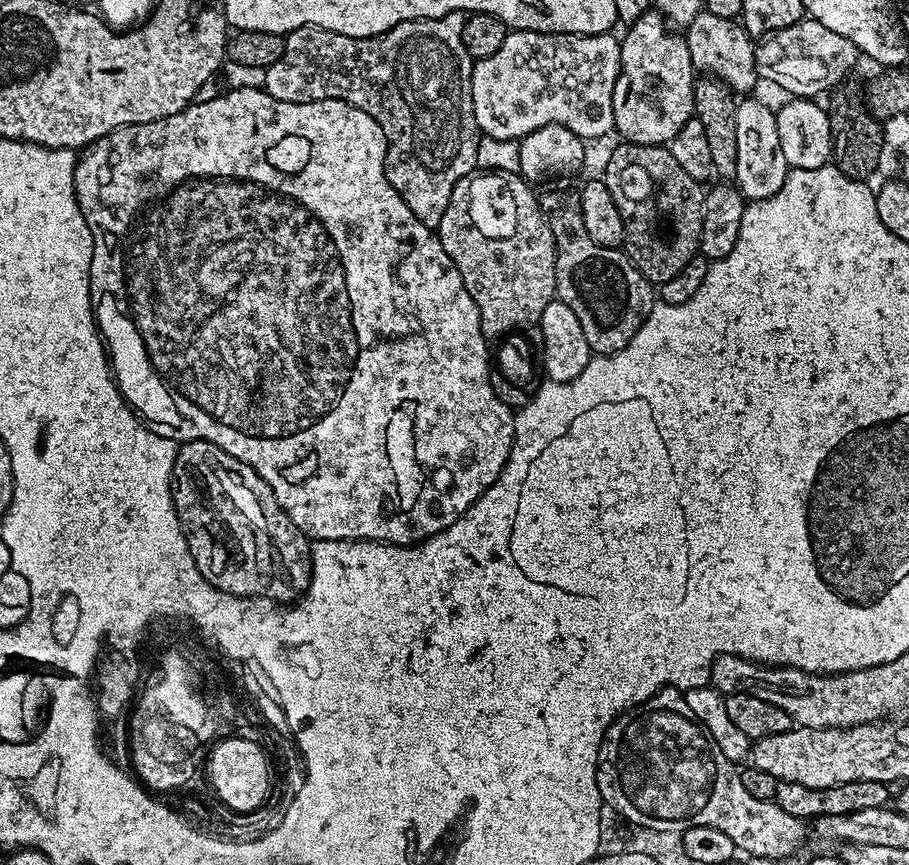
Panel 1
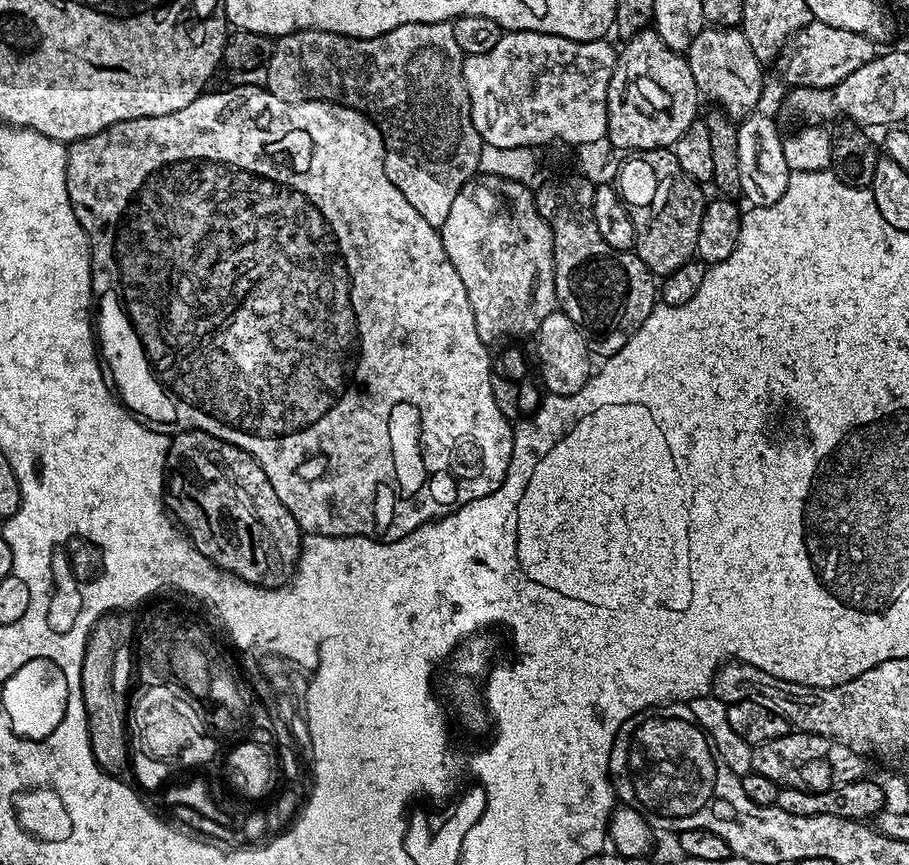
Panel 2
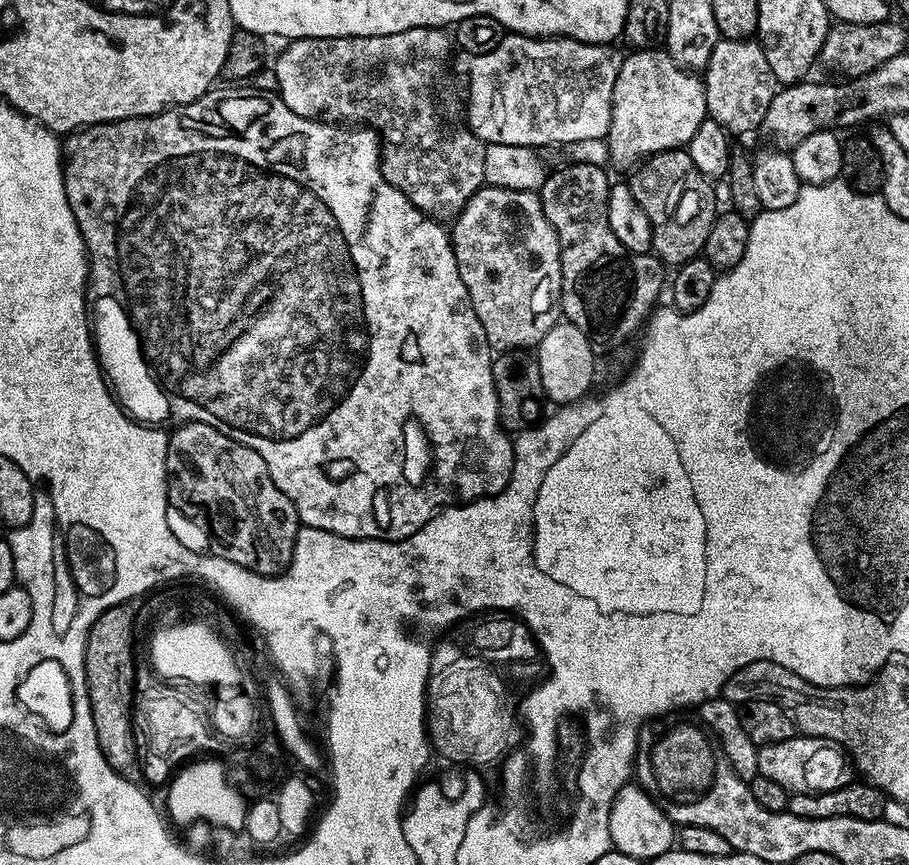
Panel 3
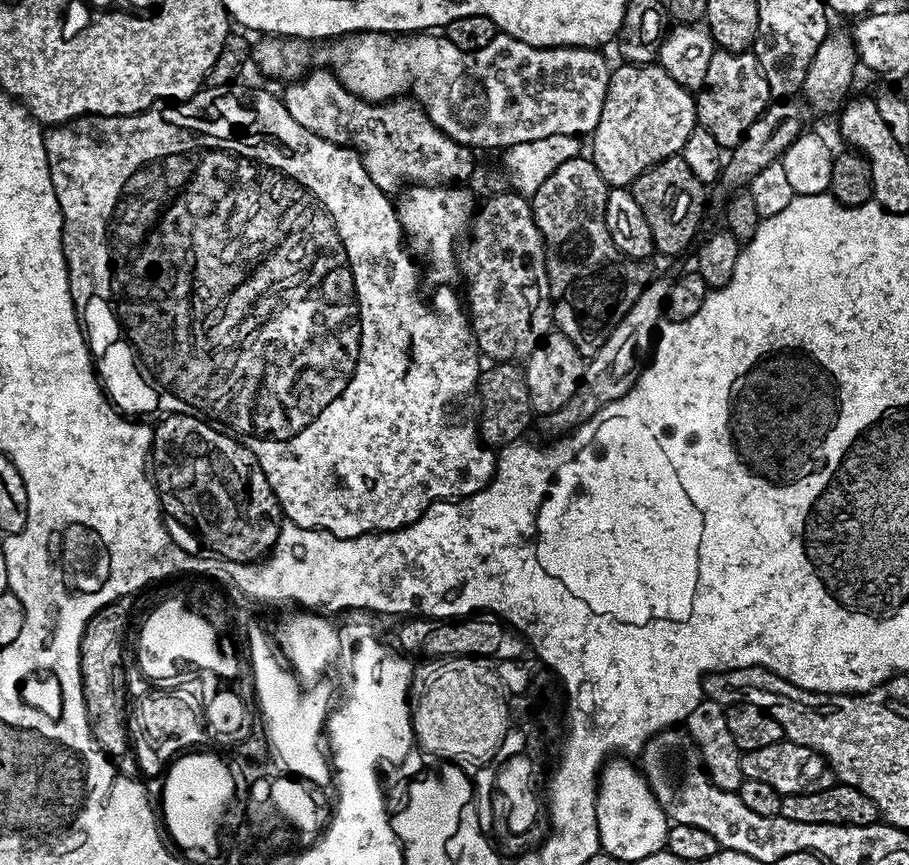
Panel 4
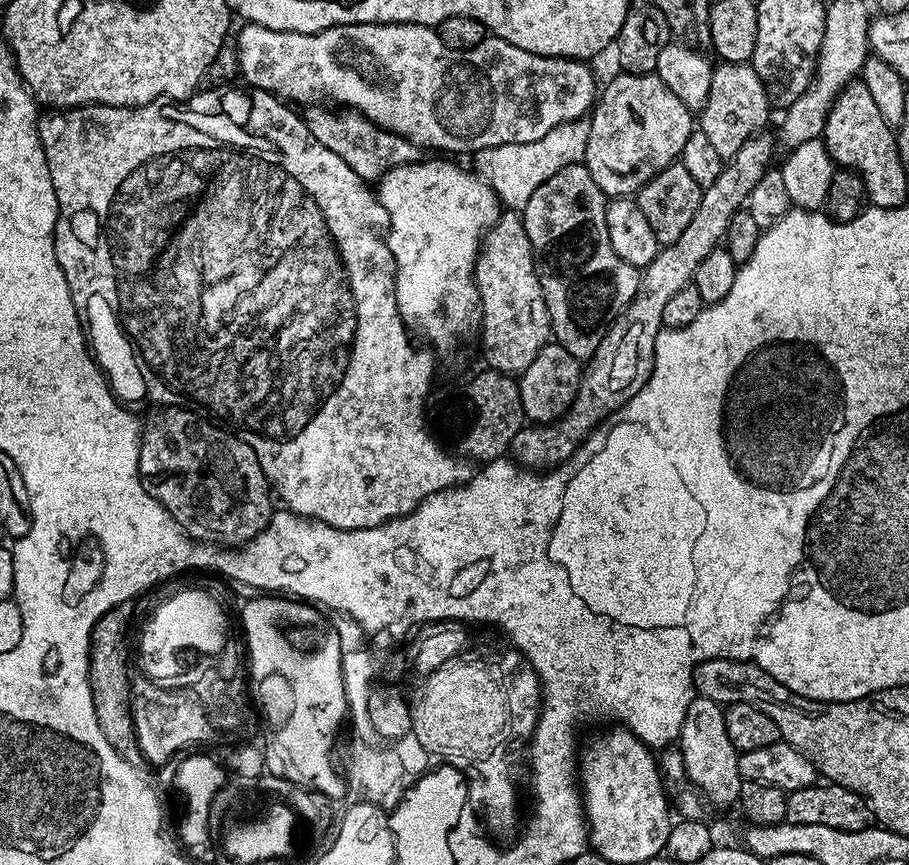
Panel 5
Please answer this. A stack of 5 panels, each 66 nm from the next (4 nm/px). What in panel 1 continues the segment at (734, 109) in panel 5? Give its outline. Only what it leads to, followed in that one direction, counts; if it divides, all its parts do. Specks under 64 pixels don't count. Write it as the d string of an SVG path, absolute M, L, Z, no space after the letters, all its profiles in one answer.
M702 10L696 15L694 22L688 24L686 39L693 69L718 77L722 82L726 82L736 94L751 93L748 91L758 84L756 44L739 19L718 18L718 14L710 14Z

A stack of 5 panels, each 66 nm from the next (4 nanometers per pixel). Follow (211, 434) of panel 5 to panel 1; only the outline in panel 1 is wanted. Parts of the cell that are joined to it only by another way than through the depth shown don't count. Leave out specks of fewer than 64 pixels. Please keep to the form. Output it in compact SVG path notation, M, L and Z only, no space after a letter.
M190 440L176 449L172 471L172 501L198 570L214 587L229 596L296 602L312 582L312 545L282 510L272 487L246 462L226 454L209 440Z

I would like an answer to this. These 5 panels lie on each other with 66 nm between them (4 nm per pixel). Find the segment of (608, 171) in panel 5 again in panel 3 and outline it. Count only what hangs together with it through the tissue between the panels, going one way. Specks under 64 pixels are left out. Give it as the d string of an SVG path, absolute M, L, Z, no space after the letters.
M632 50L625 60L619 61L616 79L612 81L612 108L608 122L608 156L616 164L643 161L656 152L671 152L687 145L688 139L706 118L704 86L699 75L679 68L668 57L667 51Z

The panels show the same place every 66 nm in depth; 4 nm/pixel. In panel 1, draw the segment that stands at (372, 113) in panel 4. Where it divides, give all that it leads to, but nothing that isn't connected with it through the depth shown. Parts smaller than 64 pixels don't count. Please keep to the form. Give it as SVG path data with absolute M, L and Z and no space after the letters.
M451 12L437 20L403 20L377 36L354 38L307 24L284 36L284 53L274 66L263 69L263 91L282 102L305 104L317 99L316 88L336 88L339 99L366 110L388 139L384 173L390 186L410 206L410 210L433 230L440 227L440 216L450 206L450 194L464 176L477 171L478 144L482 135L474 118L472 101L473 58L462 46L462 26L466 16Z

